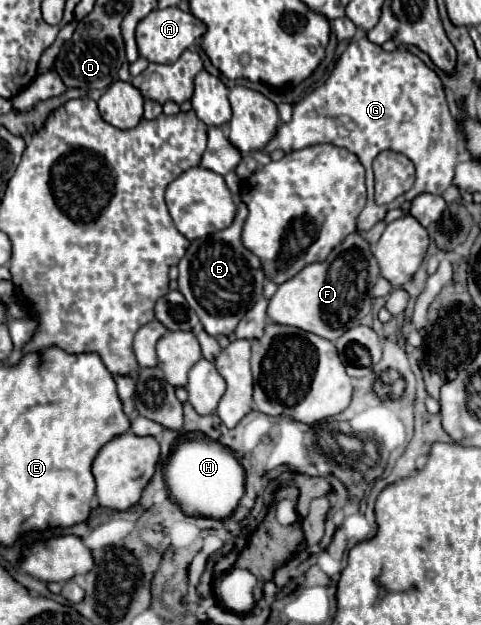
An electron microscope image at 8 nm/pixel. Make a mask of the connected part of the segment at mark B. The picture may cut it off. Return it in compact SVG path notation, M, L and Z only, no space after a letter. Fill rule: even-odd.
M245 203L237 205L237 215L227 229L215 231L205 239L195 239L179 261L179 291L185 295L189 307L199 315L205 331L213 337L229 335L245 311L261 297L265 273L257 255L241 243L241 229L247 217Z

